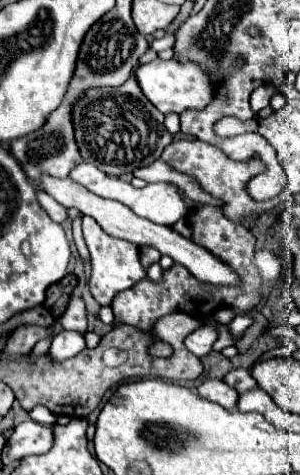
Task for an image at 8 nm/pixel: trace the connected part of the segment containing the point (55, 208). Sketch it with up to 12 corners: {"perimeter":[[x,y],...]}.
{"perimeter":[[36,191],[37,201],[57,223],[68,219],[67,210],[48,198]]}

